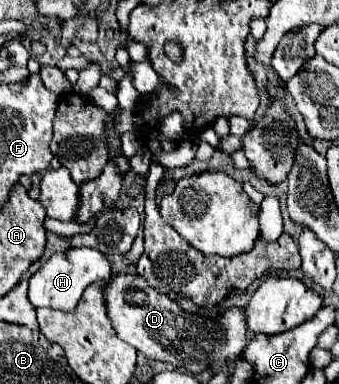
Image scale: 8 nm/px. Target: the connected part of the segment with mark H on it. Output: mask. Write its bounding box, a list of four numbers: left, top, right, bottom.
[28,247,110,311]

